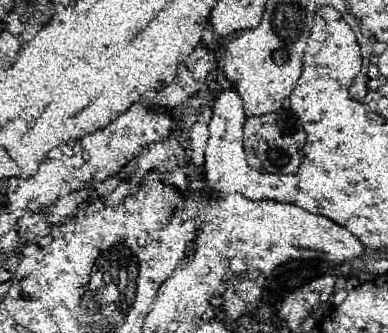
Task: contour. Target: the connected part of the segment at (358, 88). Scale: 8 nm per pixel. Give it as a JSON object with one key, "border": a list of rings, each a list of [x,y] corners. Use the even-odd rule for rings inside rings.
{"border":[[[362,68],[362,72],[354,78],[354,82],[350,86],[350,98],[352,100],[362,100],[366,94],[368,94],[368,88],[366,88],[366,72]]]}

